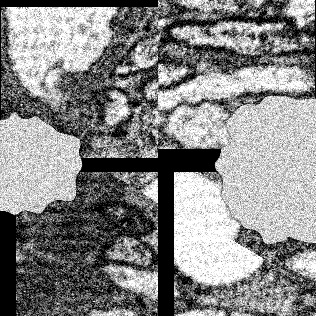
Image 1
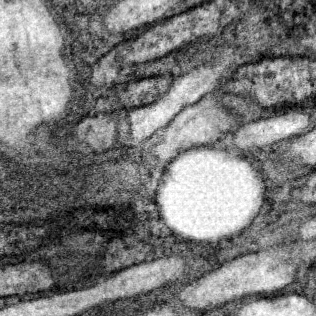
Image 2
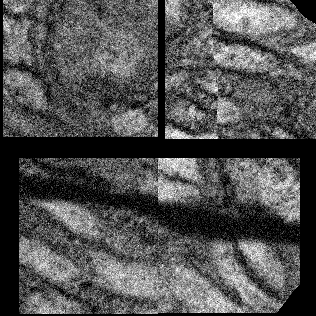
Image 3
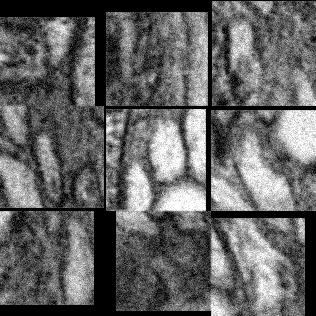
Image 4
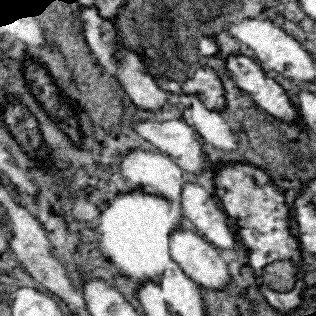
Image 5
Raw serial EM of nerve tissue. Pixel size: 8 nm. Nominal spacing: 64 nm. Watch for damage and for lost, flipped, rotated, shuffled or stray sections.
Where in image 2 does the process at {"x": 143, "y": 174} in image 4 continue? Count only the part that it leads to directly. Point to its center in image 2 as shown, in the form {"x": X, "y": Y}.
{"x": 265, "y": 133}

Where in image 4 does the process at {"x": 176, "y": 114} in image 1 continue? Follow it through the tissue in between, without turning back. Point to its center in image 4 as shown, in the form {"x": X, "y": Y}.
{"x": 272, "y": 194}

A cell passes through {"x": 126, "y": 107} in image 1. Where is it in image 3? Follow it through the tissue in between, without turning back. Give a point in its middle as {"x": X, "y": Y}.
{"x": 131, "y": 123}

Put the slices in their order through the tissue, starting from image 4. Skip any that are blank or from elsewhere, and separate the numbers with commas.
4, 5, 3, 2, 1

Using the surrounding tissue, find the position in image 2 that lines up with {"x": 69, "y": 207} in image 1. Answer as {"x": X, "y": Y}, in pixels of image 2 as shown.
{"x": 65, "y": 234}

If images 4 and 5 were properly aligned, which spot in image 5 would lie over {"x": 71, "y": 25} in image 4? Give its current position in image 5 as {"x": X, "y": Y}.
{"x": 298, "y": 228}

